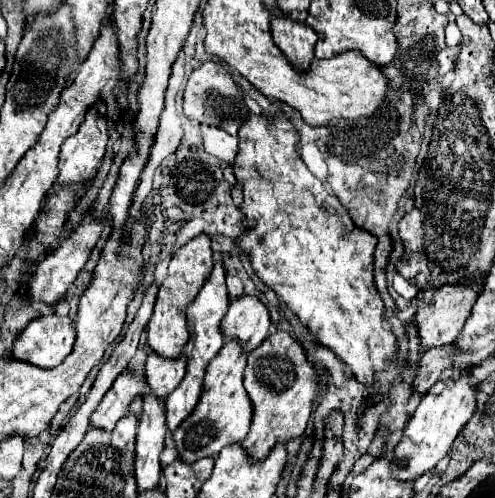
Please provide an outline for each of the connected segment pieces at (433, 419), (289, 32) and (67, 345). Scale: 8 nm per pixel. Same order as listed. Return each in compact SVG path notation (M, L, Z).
M472 371L468 375L460 375L456 381L452 381L452 379L438 381L422 397L418 409L412 413L412 417L410 417L406 429L404 429L402 441L394 449L394 453L400 455L398 459L408 461L406 469L396 469L394 471L396 479L402 479L402 481L418 479L424 471L430 471L432 467L436 467L436 463L442 457L446 457L454 439L458 437L458 433L464 429L464 425L472 417L472 411L476 411L476 391L478 391L478 387L472 385L470 379L472 379Z
M272 17L270 29L274 43L292 63L292 67L296 67L300 73L306 73L314 59L314 45L318 41L316 33L308 25L294 23L284 17Z
M46 315L46 317L36 317L32 319L22 333L16 335L12 355L20 361L34 363L38 367L56 367L58 363L64 361L66 355L70 355L74 345L74 325L68 317L58 317L58 315Z

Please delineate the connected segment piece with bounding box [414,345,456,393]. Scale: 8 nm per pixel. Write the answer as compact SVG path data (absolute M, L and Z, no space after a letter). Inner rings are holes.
M452 345L432 347L432 351L424 351L420 359L422 367L414 381L414 393L426 393L444 375L444 371L452 369L452 355L456 355Z

